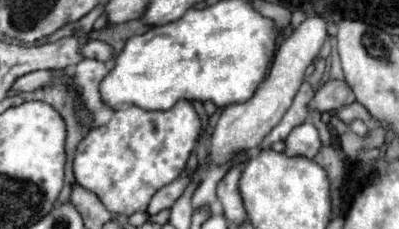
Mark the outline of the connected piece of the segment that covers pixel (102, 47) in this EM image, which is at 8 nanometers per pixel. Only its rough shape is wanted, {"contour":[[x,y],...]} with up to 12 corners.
{"contour":[[86,41],[80,47],[82,57],[108,61],[112,47],[104,41]]}

